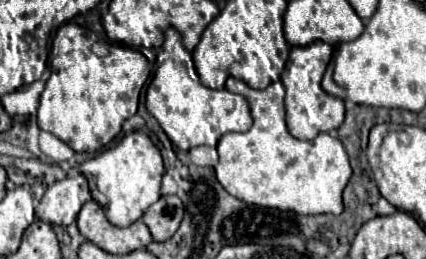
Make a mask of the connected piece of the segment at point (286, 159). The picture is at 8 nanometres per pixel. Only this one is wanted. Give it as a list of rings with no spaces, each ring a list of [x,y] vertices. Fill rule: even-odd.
[[[230,77],[226,89],[246,97],[254,125],[246,133],[226,133],[218,141],[218,183],[234,197],[260,207],[286,209],[300,215],[342,213],[342,191],[352,175],[348,155],[340,139],[320,133],[312,141],[292,137],[284,123],[284,85],[272,83],[266,89],[252,89]]]

